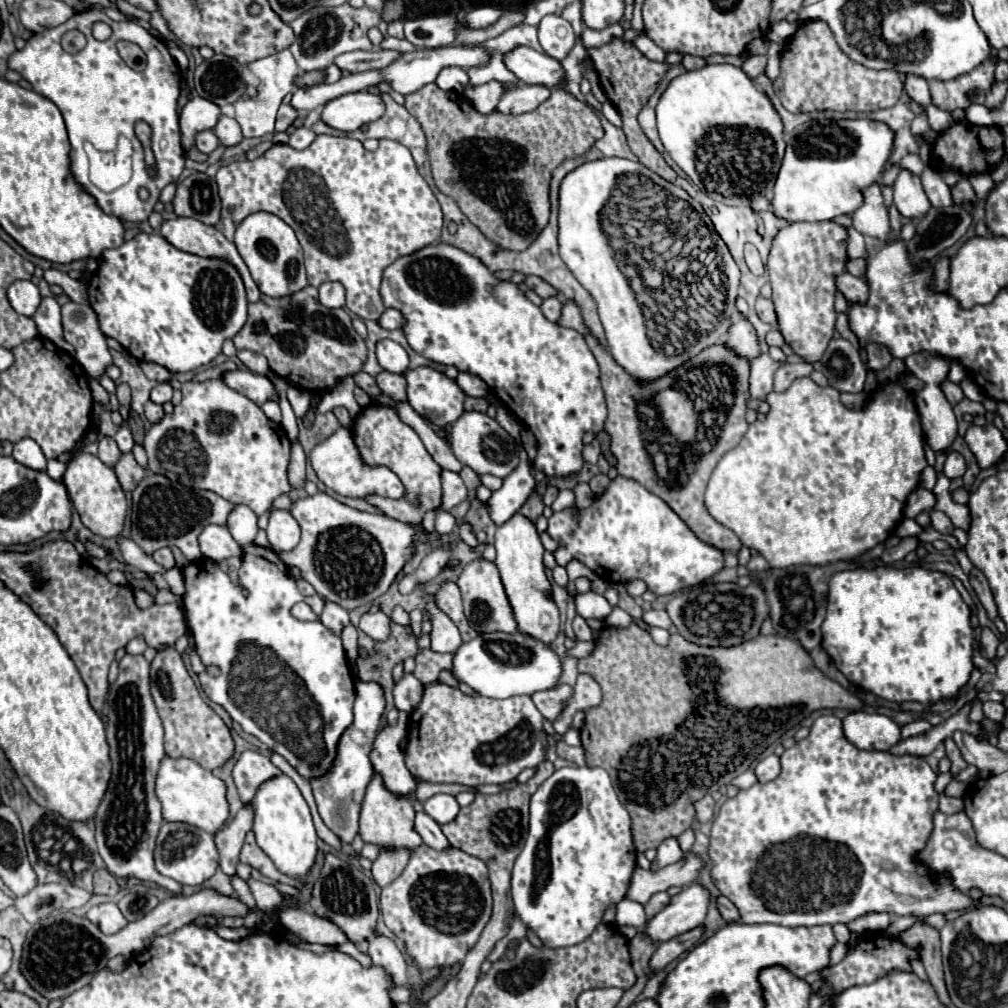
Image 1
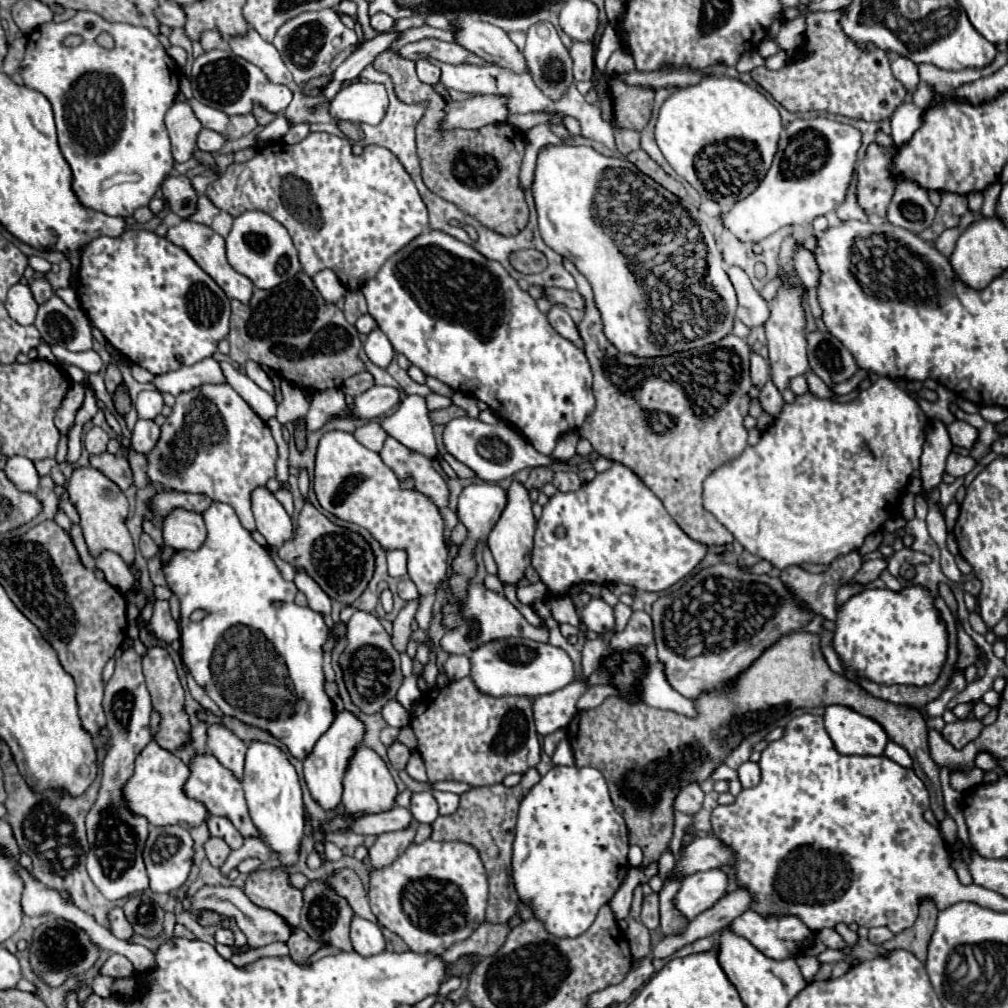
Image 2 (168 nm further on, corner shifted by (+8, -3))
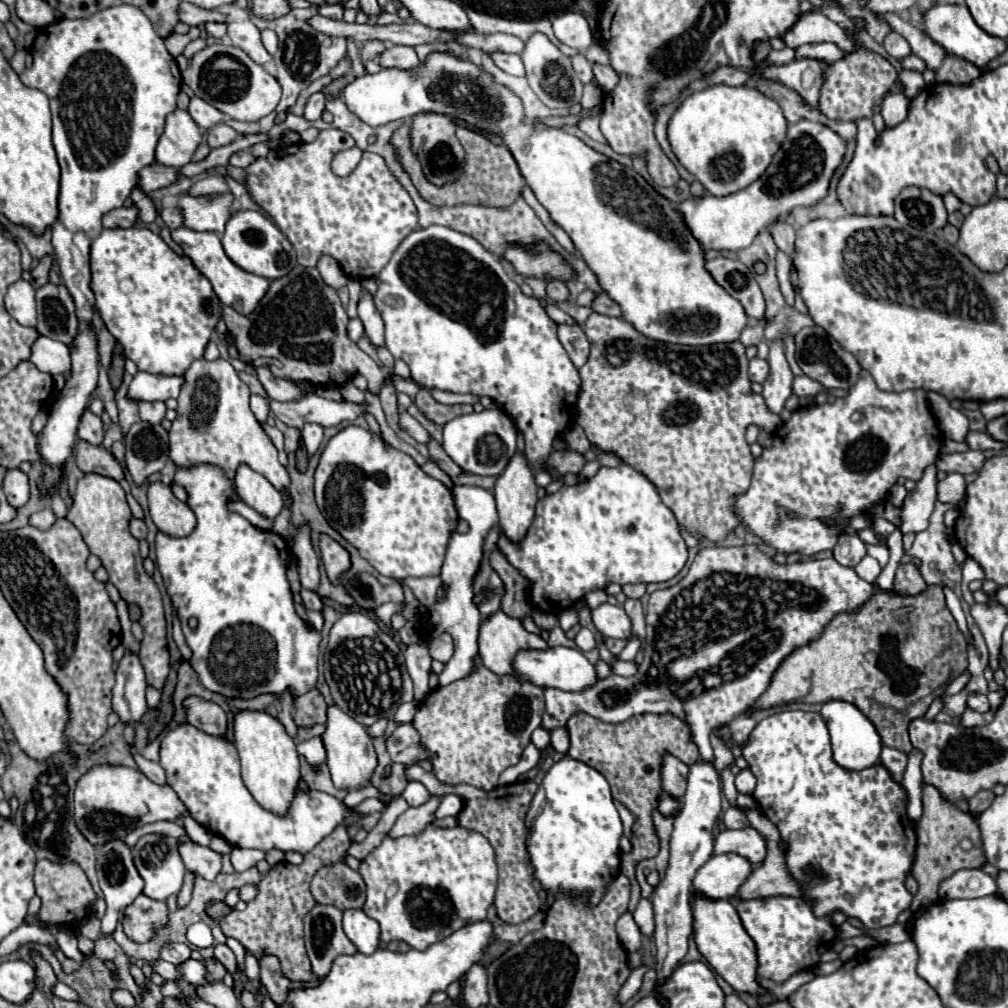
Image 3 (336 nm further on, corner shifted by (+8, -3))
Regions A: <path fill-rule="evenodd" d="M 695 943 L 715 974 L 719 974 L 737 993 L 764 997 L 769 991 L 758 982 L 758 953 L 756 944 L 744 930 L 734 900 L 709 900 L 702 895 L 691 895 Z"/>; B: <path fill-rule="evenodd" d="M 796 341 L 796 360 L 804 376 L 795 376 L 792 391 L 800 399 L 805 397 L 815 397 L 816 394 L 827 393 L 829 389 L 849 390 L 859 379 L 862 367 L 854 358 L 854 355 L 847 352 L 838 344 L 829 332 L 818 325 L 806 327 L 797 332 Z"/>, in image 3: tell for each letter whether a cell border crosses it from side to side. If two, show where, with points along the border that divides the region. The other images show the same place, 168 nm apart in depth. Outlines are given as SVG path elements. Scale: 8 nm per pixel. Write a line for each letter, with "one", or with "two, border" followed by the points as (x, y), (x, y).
A: one
B: two, border (805, 375), (817, 379), (828, 389)

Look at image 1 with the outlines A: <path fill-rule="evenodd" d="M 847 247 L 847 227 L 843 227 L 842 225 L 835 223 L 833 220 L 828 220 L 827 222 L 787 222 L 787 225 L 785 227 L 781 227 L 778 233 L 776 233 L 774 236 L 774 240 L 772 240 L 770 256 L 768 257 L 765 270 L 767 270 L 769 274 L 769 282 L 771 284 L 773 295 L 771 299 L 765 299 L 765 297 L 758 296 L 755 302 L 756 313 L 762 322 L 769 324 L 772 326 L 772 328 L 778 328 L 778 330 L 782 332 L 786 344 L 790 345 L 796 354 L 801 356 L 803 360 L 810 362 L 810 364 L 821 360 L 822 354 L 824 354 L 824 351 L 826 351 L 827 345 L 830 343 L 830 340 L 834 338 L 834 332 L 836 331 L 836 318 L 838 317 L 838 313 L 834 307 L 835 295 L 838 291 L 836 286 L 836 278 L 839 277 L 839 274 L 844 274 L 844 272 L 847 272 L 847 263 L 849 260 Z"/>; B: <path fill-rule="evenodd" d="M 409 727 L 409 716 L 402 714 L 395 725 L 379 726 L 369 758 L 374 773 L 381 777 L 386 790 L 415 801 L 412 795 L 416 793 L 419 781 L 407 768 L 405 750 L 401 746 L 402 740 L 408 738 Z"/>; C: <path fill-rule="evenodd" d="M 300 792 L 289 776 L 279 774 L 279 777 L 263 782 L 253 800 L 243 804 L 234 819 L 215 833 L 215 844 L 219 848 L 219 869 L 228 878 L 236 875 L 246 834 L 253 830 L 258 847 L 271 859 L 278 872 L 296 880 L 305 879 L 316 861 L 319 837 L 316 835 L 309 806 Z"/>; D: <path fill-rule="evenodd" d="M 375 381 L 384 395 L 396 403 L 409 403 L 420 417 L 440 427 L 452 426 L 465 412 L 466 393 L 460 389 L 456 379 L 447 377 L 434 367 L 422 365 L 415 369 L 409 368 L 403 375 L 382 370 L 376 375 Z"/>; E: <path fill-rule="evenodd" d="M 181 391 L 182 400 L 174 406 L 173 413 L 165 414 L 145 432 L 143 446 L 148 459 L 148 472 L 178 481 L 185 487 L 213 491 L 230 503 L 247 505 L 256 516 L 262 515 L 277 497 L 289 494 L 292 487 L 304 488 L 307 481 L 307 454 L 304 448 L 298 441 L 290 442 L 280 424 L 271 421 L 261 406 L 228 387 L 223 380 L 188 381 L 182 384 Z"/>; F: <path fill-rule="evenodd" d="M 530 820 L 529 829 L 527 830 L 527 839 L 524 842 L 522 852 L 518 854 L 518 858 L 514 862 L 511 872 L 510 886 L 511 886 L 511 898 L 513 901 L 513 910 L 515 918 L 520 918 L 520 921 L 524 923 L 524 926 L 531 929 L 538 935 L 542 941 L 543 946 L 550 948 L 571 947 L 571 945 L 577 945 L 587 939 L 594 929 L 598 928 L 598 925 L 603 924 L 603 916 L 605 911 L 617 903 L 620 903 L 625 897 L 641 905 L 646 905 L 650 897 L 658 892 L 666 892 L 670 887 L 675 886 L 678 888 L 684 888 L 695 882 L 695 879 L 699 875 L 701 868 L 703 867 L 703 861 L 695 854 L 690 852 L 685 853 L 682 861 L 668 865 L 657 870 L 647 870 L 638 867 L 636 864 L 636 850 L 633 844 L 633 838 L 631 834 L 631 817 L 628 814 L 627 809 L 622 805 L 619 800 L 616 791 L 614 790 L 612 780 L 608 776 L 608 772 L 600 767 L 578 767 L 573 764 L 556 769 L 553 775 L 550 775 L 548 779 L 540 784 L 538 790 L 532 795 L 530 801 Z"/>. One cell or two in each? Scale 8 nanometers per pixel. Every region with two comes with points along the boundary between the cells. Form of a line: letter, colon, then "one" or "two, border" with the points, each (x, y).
A: two, border (771, 299), (777, 316), (777, 327)
B: one
C: two, border (252, 801), (254, 812), (253, 829)
D: two, border (403, 374), (406, 381), (406, 399), (408, 402)
E: two, border (294, 443), (290, 446), (289, 461), (286, 469), (286, 476), (292, 486)
F: two, border (637, 866), (632, 871), (625, 893), (626, 896)

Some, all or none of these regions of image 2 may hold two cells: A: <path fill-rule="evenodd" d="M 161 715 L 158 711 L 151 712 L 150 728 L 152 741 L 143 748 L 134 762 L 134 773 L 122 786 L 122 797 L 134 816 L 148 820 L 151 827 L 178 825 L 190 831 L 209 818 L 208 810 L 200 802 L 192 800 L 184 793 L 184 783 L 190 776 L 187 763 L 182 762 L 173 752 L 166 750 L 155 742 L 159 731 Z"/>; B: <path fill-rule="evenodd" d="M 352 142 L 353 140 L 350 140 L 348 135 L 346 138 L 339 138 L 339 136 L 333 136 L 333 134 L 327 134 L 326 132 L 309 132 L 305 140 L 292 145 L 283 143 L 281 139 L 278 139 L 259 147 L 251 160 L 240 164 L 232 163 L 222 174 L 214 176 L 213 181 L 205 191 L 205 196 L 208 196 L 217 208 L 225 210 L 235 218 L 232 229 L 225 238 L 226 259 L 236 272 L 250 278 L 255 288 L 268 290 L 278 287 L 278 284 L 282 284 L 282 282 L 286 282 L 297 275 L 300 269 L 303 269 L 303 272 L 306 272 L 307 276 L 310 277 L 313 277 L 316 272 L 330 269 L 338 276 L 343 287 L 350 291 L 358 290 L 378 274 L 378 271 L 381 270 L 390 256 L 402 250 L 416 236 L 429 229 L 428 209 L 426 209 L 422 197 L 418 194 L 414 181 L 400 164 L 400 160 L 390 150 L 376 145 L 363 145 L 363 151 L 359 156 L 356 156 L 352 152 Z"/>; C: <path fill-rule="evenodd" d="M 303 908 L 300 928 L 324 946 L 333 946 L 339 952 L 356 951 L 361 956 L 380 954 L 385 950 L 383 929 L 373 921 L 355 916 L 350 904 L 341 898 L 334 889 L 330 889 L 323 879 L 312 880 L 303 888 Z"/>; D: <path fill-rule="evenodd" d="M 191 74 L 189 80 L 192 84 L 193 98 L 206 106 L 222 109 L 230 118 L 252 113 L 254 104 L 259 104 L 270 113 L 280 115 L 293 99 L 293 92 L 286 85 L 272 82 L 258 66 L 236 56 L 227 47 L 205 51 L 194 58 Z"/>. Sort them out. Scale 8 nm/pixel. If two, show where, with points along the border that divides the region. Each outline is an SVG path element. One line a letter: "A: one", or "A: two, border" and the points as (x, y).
A: one
B: two, border (235, 219), (243, 211), (249, 210), (264, 211), (271, 215), (290, 236), (301, 268)
C: two, border (354, 914), (349, 924), (349, 937), (353, 950)
D: one

